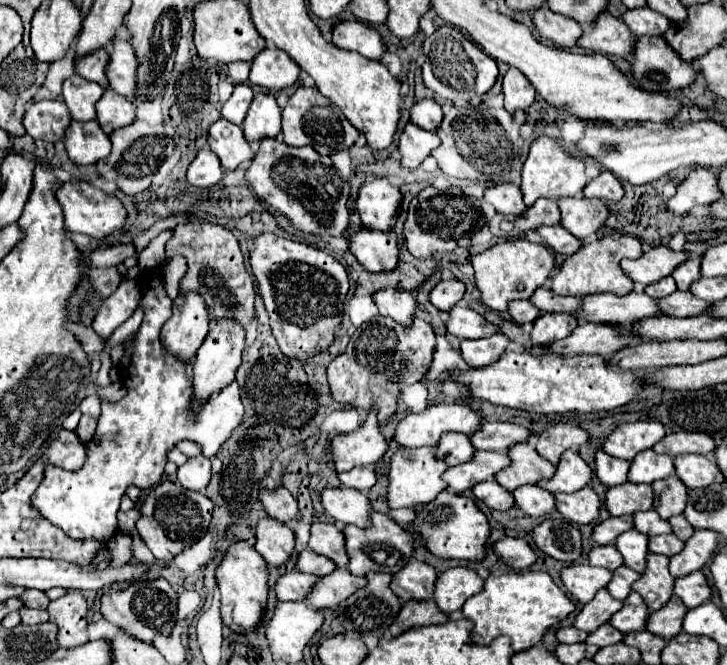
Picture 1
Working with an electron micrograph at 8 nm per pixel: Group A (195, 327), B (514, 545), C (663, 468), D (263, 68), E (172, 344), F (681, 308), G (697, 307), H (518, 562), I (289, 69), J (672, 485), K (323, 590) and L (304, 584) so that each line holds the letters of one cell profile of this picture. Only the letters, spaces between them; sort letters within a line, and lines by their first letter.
A E
B H
C
D I
F G
J
K
L

